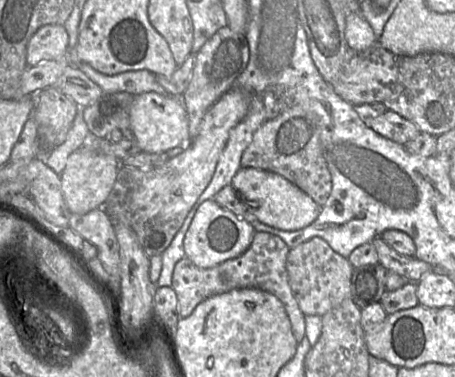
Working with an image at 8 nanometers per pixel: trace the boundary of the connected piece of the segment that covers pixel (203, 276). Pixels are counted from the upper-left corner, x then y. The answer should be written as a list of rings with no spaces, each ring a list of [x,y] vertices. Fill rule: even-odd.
[[[255,232],[248,249],[239,257],[224,261],[212,268],[197,267],[186,256],[178,261],[172,275],[172,289],[177,295],[181,318],[189,317],[205,299],[236,288],[257,288],[276,296],[284,305],[297,343],[306,336],[305,315],[299,308],[288,281],[286,258],[290,248],[276,235]]]

